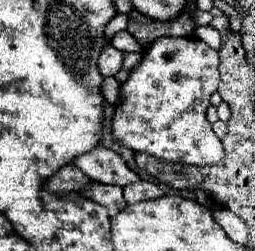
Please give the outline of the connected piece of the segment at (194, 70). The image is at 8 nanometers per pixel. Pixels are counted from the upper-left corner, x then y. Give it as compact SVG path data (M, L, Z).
M167 37L157 39L151 43L139 61L135 69L131 69L127 81L119 87L119 103L115 105L113 113L113 139L121 145L133 149L135 153L147 153L163 161L171 163L187 163L187 165L215 165L219 163L225 153L219 137L213 133L211 123L207 121L205 113L209 103L209 97L217 91L219 85L219 53L213 51L207 43L195 37Z

